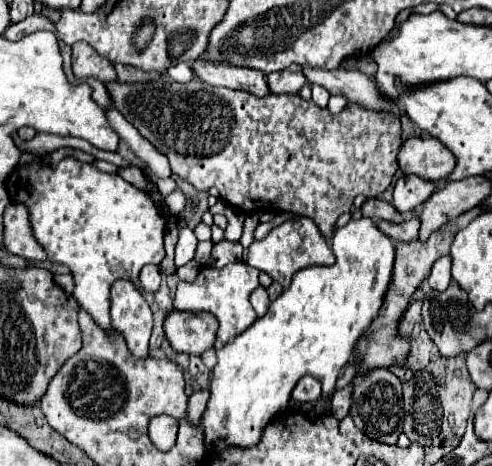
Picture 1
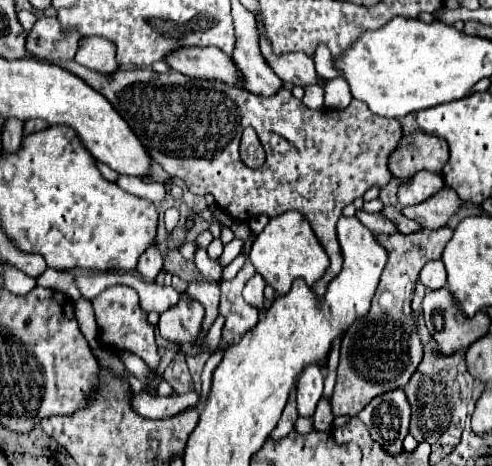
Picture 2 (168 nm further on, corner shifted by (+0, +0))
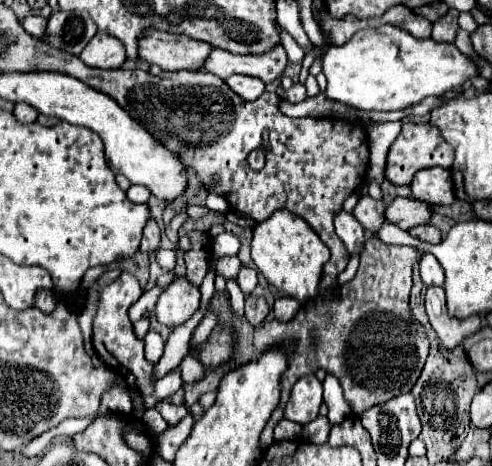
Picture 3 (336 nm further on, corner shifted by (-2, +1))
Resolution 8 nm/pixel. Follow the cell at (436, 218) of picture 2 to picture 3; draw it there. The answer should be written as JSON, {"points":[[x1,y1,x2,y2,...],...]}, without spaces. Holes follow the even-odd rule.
{"points":[[397,197,387,209,385,209,387,221,395,223,397,227,409,231,411,227,425,225,431,219,431,205,425,201,415,201,415,199,405,199]]}

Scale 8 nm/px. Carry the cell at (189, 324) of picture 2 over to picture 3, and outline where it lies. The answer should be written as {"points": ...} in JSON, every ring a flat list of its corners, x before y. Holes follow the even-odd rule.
{"points":[[175,277,173,283,167,285,167,289,161,293,155,317,159,323,175,329,189,321,201,305,201,293,195,285,191,285,185,277]]}

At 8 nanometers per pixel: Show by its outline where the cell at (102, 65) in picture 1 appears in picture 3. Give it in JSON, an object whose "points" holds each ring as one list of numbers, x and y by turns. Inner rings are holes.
{"points":[[97,33,81,51,79,57,85,65,97,69,115,69,121,67,127,59,123,43,119,43,115,37,107,33]]}

